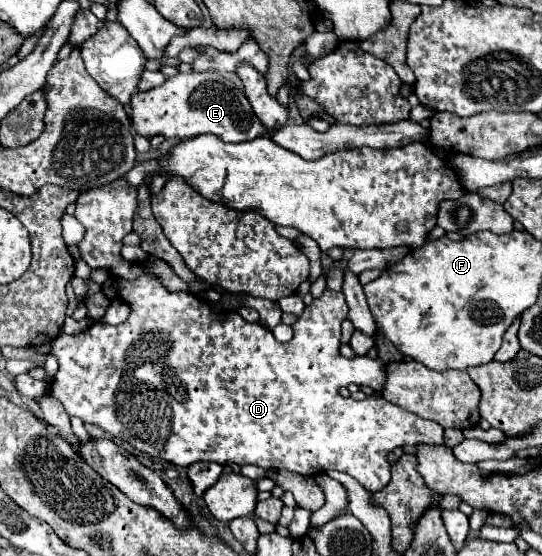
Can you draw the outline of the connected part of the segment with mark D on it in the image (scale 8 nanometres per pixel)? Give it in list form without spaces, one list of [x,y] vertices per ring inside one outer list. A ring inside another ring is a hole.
[[[119,178],[115,182],[109,182],[105,186],[93,188],[89,192],[83,192],[81,198],[77,200],[77,210],[75,210],[75,218],[85,226],[85,238],[79,244],[81,250],[81,258],[95,270],[95,268],[105,268],[109,270],[111,276],[121,278],[121,282],[125,282],[125,286],[121,286],[121,298],[131,306],[131,314],[129,318],[119,324],[119,326],[111,326],[111,324],[103,324],[103,322],[95,322],[93,326],[89,326],[85,332],[77,334],[77,336],[67,336],[61,334],[53,344],[51,344],[51,354],[57,358],[59,362],[59,370],[53,378],[51,384],[51,396],[55,400],[59,400],[65,408],[65,412],[69,414],[69,418],[81,418],[85,424],[93,424],[103,428],[105,432],[109,432],[115,438],[121,438],[123,442],[131,444],[135,450],[139,452],[147,452],[151,458],[155,460],[163,460],[169,462],[173,466],[181,466],[187,468],[193,462],[199,460],[207,460],[207,462],[217,462],[217,464],[253,464],[259,466],[263,470],[289,470],[295,474],[303,474],[303,476],[313,476],[317,472],[325,472],[325,470],[339,470],[345,472],[349,476],[353,476],[365,490],[369,492],[377,492],[381,490],[387,482],[389,482],[389,460],[387,454],[395,448],[403,448],[403,446],[415,446],[415,444],[443,444],[443,426],[439,426],[437,422],[419,418],[411,412],[405,412],[385,400],[347,400],[339,394],[339,388],[349,386],[349,384],[373,384],[373,382],[385,382],[386,380],[386,363],[377,358],[369,358],[369,356],[357,356],[353,360],[341,356],[339,348],[341,348],[341,322],[347,318],[347,304],[343,298],[343,292],[335,292],[335,290],[325,290],[319,298],[315,298],[309,306],[305,306],[303,314],[299,316],[299,320],[293,324],[293,338],[285,344],[279,344],[271,330],[265,328],[263,324],[251,324],[245,322],[237,312],[233,310],[221,310],[221,312],[211,312],[207,308],[207,302],[201,298],[195,298],[191,294],[185,292],[167,292],[161,284],[161,280],[145,274],[145,270],[141,268],[141,264],[131,264],[127,260],[121,258],[119,250],[123,246],[123,236],[127,236],[131,232],[131,222],[133,222],[133,214],[137,208],[137,188],[131,186],[125,178]],[[155,344],[167,344],[167,354],[161,356],[159,360],[155,360]]]

